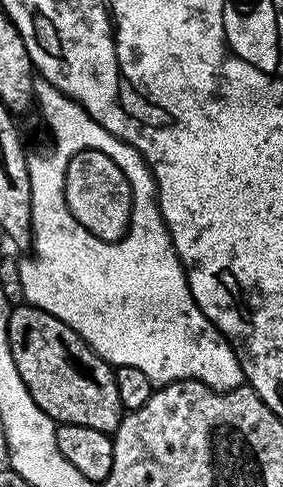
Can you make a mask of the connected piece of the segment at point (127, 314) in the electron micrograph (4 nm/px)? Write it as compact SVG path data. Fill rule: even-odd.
M36 79L34 103L37 108L39 104L39 112L51 131L51 149L43 153L32 151L27 157L31 191L31 238L35 256L19 264L22 299L34 308L61 318L61 322L68 324L108 364L137 366L137 370L142 370L149 377L152 385L162 386L178 380L196 380L218 392L244 387L241 362L231 349L231 341L221 335L212 320L205 318L189 290L183 263L179 261L167 224L159 212L155 179L151 177L151 170L143 161L142 154L133 146L109 134L109 130L98 124L78 102L71 100L47 80ZM88 146L113 151L134 176L137 198L133 200L131 229L122 240L112 242L89 234L85 226L76 224L65 202L63 187L69 158L73 158L78 149Z

